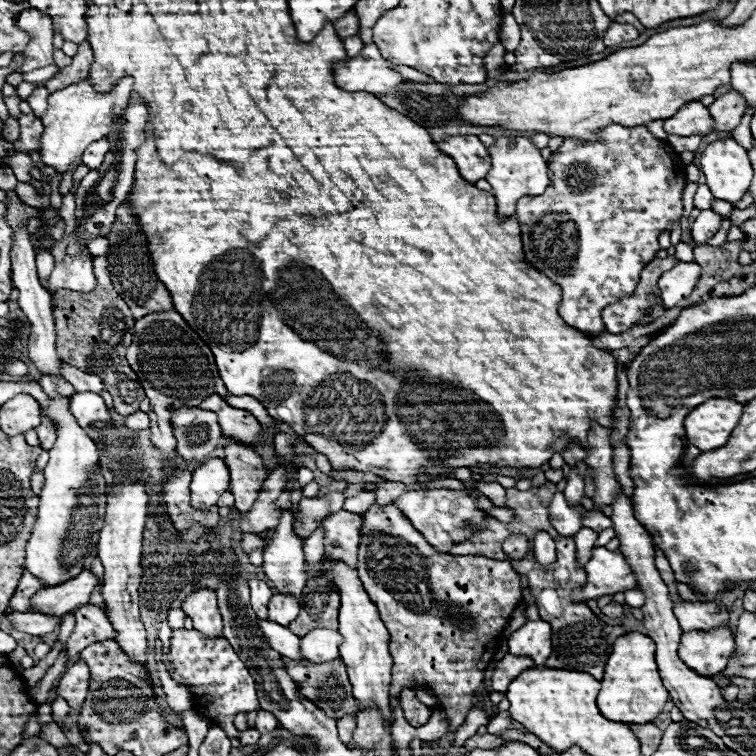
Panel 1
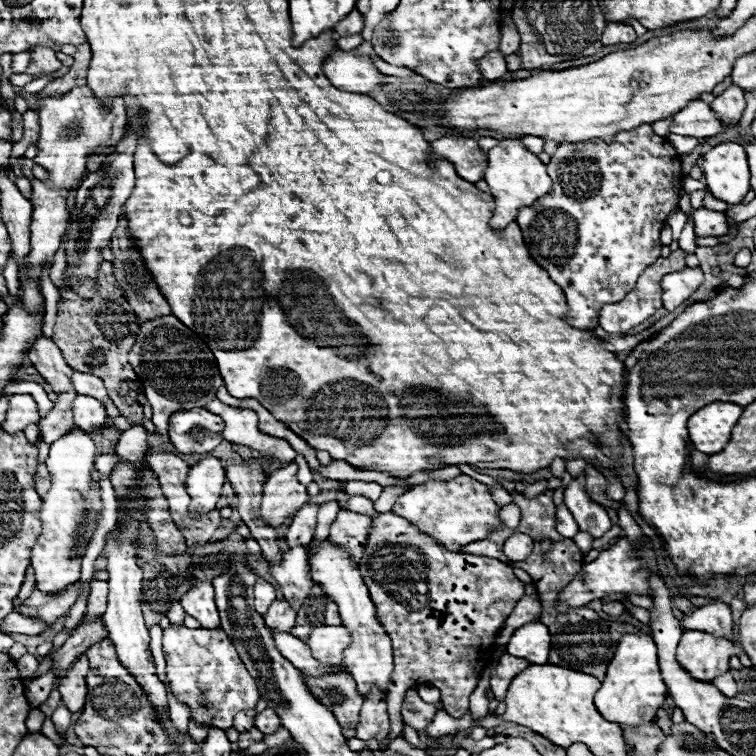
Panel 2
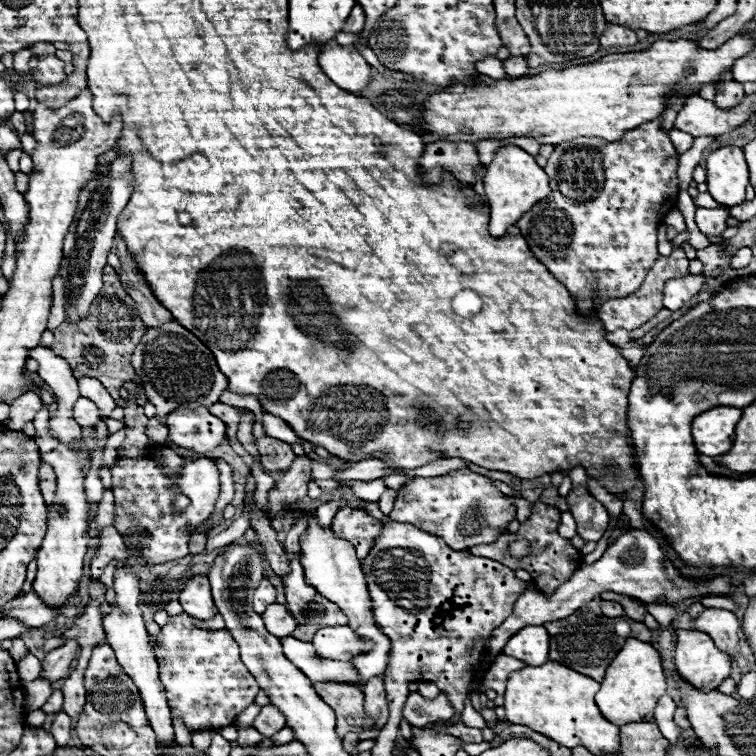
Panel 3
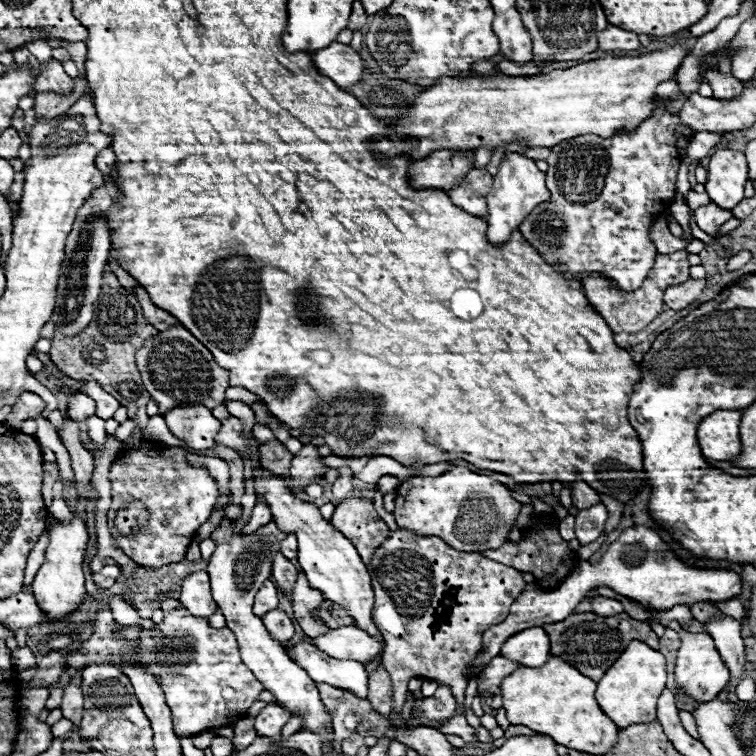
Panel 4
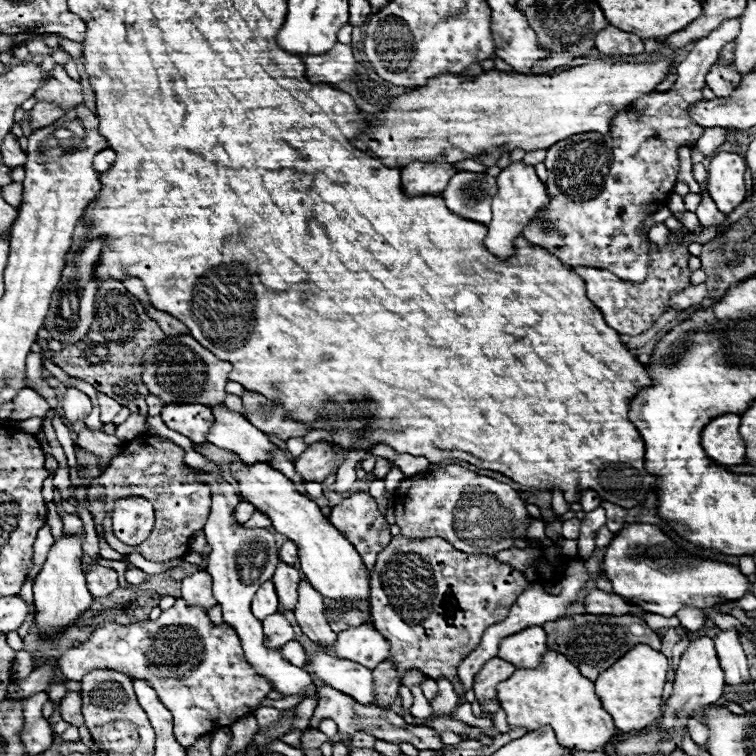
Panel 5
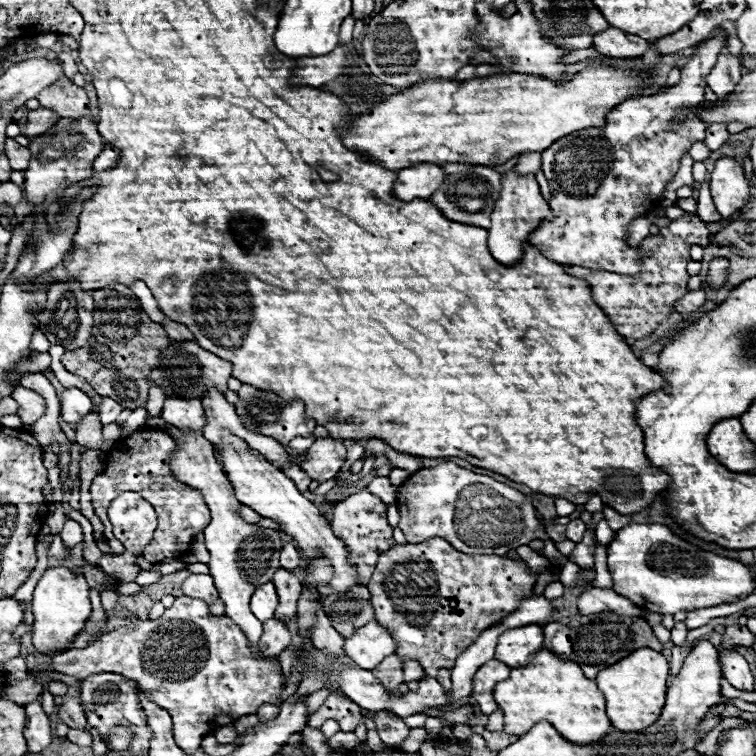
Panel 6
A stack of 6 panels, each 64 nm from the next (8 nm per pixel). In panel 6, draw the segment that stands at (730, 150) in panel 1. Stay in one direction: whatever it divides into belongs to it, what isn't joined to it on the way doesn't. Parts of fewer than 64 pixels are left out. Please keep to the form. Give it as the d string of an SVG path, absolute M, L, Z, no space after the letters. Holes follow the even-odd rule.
M720 158L710 174L710 192L722 220L732 220L750 200L750 184L744 178L744 170L734 158Z

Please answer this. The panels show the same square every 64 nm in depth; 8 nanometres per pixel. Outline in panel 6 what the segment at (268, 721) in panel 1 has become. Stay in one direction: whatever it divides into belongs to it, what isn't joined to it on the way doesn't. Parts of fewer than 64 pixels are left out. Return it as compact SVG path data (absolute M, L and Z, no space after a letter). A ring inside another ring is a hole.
M264 704L264 706L260 706L260 708L258 708L256 716L260 718L260 722L266 722L266 720L276 718L276 716L278 716L278 712L280 712L280 708L278 708L278 706L274 706L274 704Z

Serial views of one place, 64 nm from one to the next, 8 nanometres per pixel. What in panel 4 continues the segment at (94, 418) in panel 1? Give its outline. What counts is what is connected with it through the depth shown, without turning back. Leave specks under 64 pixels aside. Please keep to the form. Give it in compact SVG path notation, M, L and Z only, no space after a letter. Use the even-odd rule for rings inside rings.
M76 392L72 398L68 398L68 408L66 408L66 412L68 412L68 418L72 418L72 420L76 420L76 422L82 422L82 420L86 420L88 416L92 416L94 410L96 410L94 400L92 400L90 396L82 394L82 392Z

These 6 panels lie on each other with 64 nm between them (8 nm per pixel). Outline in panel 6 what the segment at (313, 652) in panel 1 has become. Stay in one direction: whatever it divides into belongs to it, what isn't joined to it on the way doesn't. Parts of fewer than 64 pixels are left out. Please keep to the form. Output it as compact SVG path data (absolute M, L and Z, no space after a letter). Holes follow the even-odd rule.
M376 620L354 630L352 638L346 638L344 652L350 660L360 664L364 670L374 670L388 654L394 654L396 642L392 634Z

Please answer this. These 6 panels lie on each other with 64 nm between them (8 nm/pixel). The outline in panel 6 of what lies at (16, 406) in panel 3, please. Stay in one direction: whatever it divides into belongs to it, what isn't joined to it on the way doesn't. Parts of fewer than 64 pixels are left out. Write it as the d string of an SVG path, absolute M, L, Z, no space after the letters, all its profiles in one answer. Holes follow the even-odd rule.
M18 386L14 392L12 392L12 398L18 402L18 416L22 420L22 424L34 424L46 410L46 400L36 394L34 390L26 390L22 386Z

